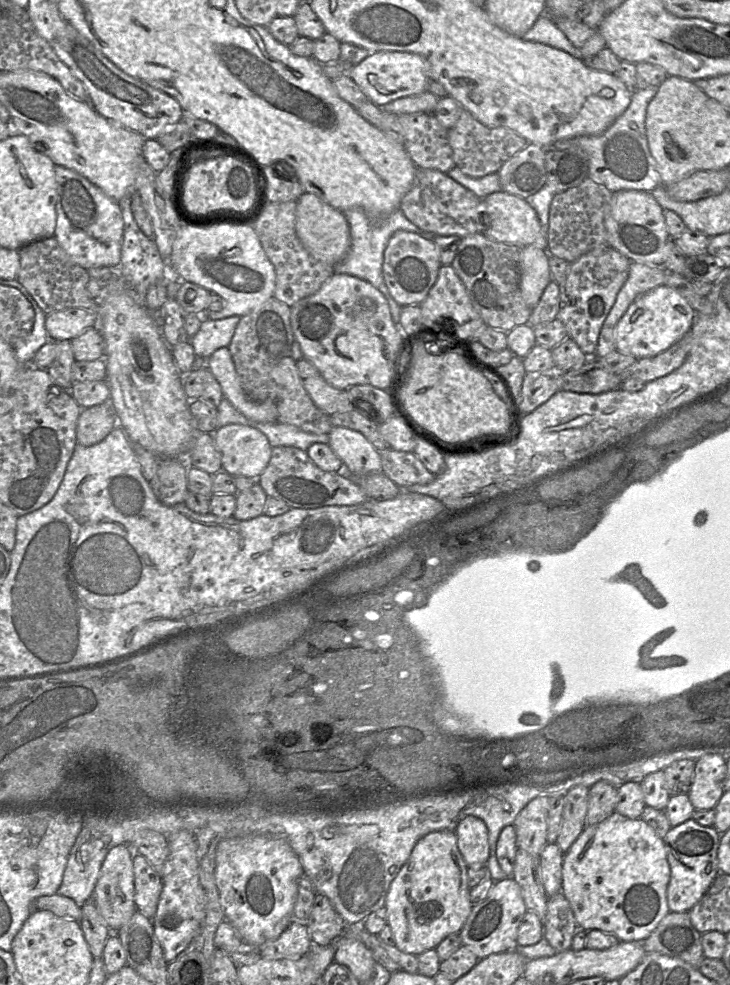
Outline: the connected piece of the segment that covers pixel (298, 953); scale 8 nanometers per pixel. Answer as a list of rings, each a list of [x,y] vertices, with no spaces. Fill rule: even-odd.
[[[293,920],[275,940],[259,947],[261,958],[267,960],[298,959],[309,953],[312,941],[308,926]]]

